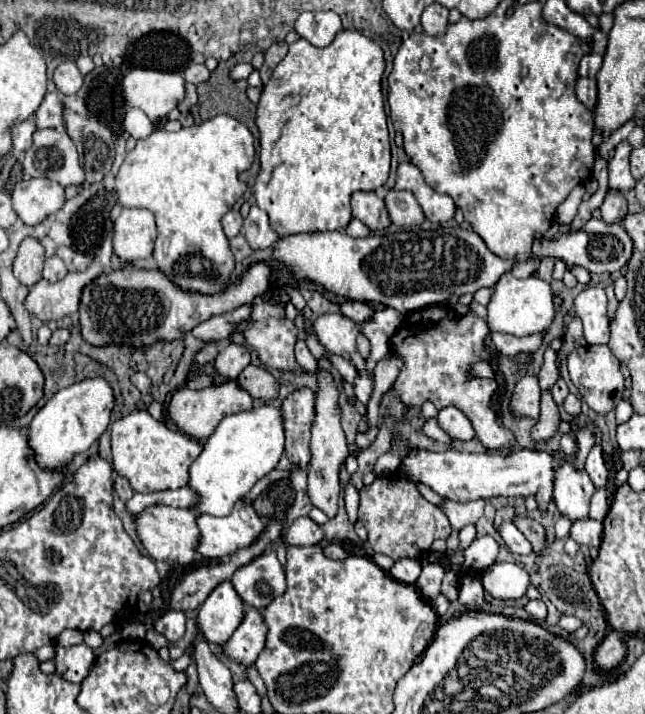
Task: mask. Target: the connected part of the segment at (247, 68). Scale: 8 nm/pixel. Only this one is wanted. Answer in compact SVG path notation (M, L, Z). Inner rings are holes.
M239 63L239 65L235 65L235 67L229 71L229 77L231 77L233 81L239 81L239 79L247 79L251 71L253 71L251 63Z

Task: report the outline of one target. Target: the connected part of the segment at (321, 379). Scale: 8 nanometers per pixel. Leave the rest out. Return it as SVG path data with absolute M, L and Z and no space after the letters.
M329 371L317 373L317 401L315 401L315 421L311 427L311 463L309 463L309 497L313 507L321 509L329 519L337 515L337 501L339 501L339 467L343 465L345 457L349 455L349 447L345 443L345 433L341 427L341 405L339 405L339 389Z

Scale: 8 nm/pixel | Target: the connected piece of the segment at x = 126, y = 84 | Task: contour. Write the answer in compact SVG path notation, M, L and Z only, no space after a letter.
M133 69L123 79L123 95L129 105L143 109L151 121L159 121L167 117L185 99L185 79L180 72Z

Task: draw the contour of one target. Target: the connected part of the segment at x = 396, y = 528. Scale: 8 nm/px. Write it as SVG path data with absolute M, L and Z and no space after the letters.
M397 475L377 477L371 485L361 489L359 519L369 533L367 541L373 551L389 555L395 561L401 557L419 557L431 549L435 539L447 539L451 533L451 525L443 511L425 501L411 481Z

